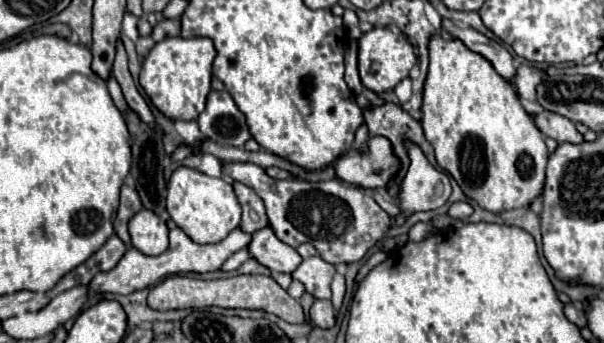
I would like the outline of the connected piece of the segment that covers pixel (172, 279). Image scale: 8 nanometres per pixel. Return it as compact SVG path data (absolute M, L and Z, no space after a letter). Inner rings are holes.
M169 275L149 291L147 299L151 309L187 309L187 307L223 307L223 309L265 309L287 323L305 323L299 301L289 297L275 279L267 275L237 275L227 279L200 279L195 275Z

